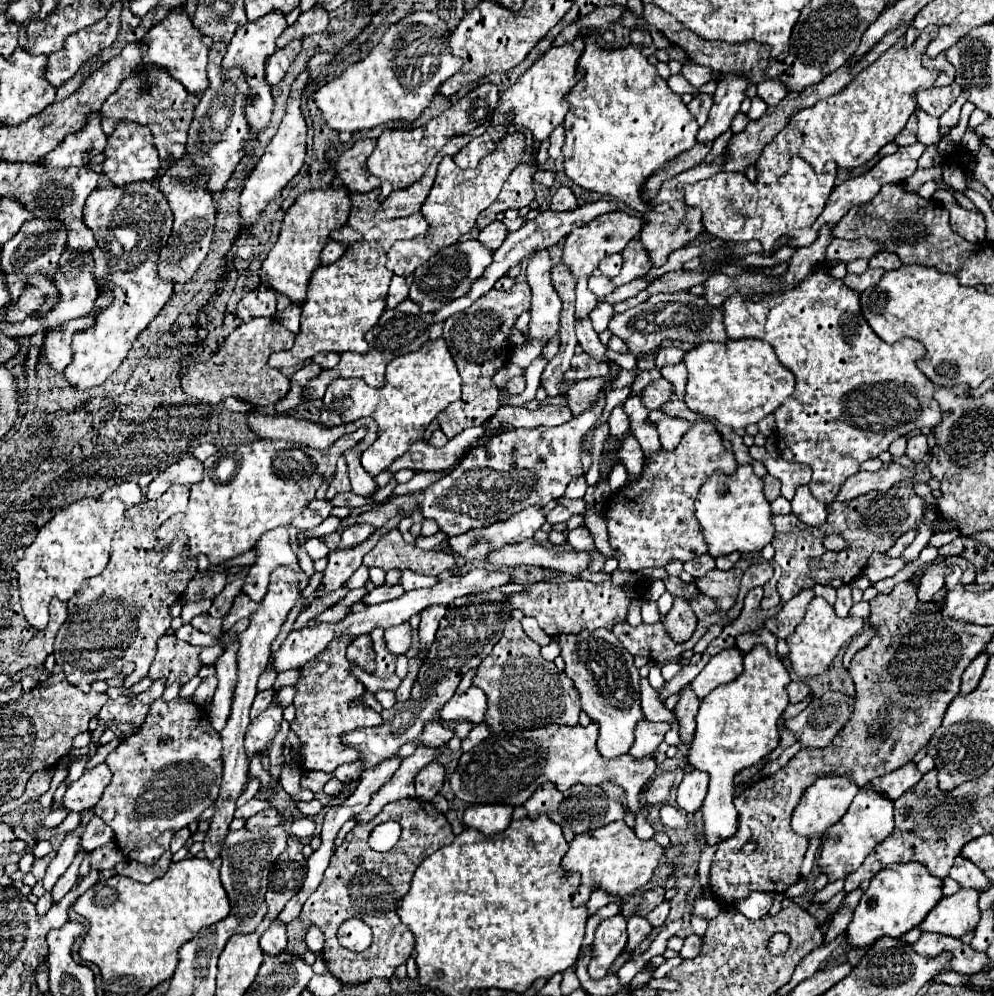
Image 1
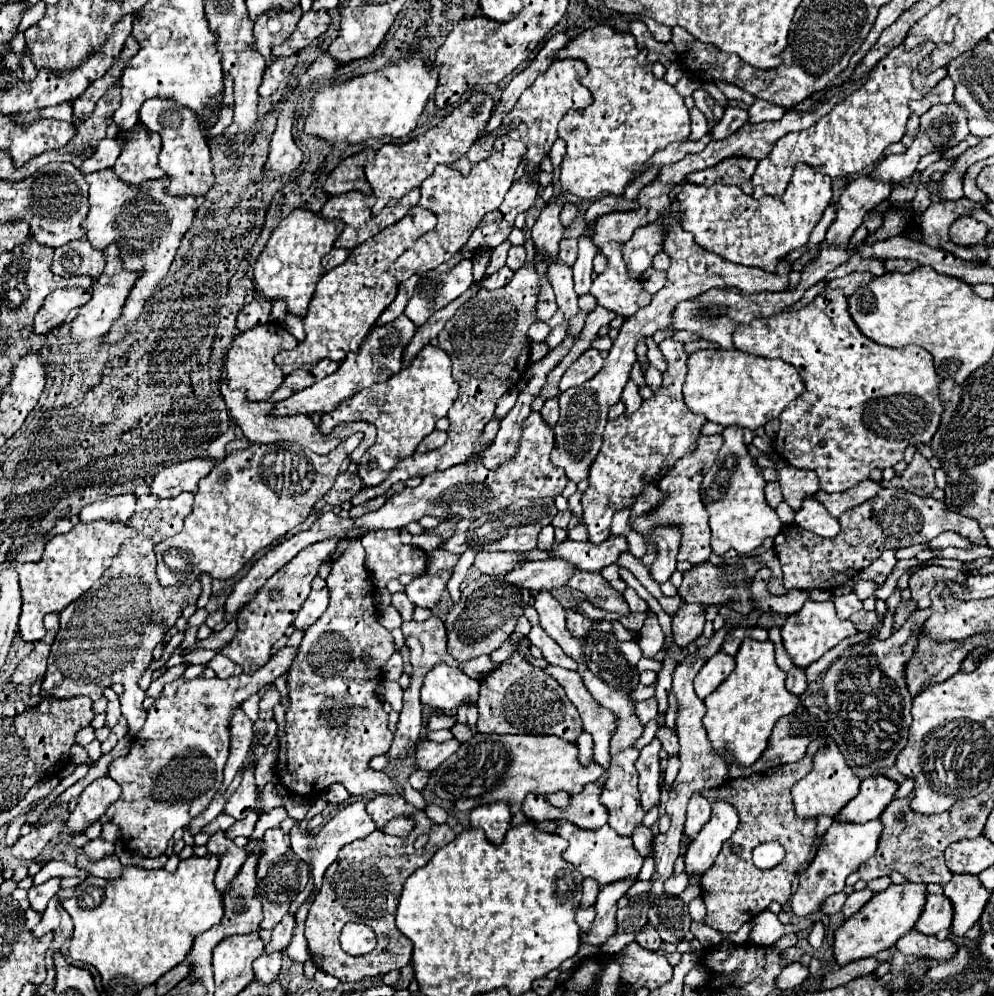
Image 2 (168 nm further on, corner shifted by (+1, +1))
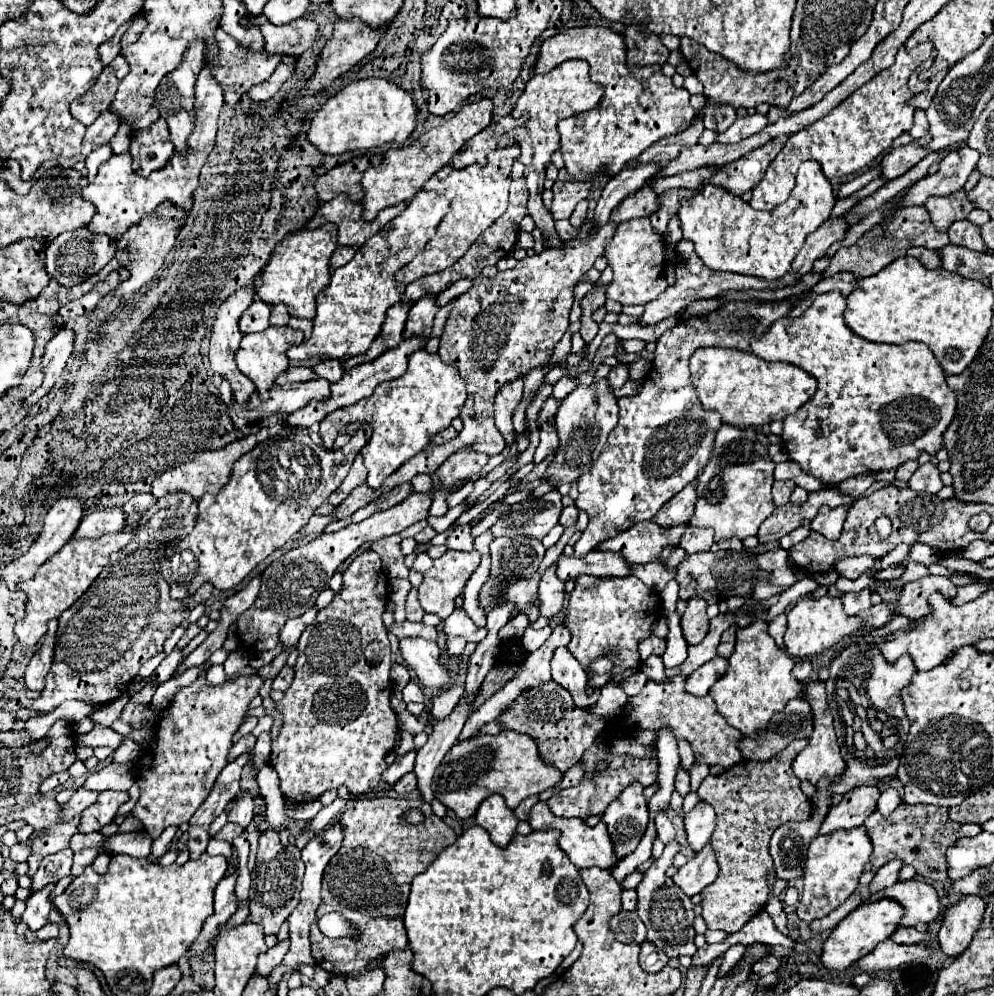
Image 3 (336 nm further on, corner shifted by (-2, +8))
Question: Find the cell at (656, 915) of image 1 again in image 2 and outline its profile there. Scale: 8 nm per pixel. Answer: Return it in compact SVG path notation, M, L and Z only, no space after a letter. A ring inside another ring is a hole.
M646 923L646 925L642 927L642 931L638 933L636 941L638 941L644 949L648 949L648 951L658 951L658 949L660 949L660 935L658 935L656 927L650 925L650 923Z

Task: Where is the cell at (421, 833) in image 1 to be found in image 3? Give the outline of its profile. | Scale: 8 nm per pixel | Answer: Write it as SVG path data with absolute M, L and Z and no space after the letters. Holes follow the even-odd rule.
M387 796L351 800L345 806L345 810L341 812L337 822L343 828L343 846L339 848L335 858L331 858L331 862L325 868L323 890L321 890L323 902L317 910L317 918L321 918L327 912L339 912L347 920L359 926L361 938L357 938L355 942L347 938L327 938L319 930L317 922L313 922L309 940L311 940L311 950L313 950L313 958L317 960L317 966L327 970L329 974L347 976L347 974L357 974L359 970L365 970L367 966L379 962L383 954L387 954L387 950L409 946L407 936L405 936L405 926L403 926L403 912L405 912L407 896L411 890L411 880L415 878L415 874L427 870L429 864L439 856L439 852L451 846L457 840L457 836L441 818L433 814L431 804L423 800L401 800L401 798L387 798ZM407 810L419 810L425 816L425 820L417 826L407 824L403 820L403 814Z

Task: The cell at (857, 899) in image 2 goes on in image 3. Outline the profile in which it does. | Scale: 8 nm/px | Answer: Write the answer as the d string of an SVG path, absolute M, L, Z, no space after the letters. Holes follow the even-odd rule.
M895 858L895 860L887 862L885 866L881 866L877 870L877 874L875 874L875 880L871 882L871 892L875 894L875 892L879 892L879 890L883 890L887 886L893 886L899 880L901 866L903 866L903 860L899 860L899 858Z

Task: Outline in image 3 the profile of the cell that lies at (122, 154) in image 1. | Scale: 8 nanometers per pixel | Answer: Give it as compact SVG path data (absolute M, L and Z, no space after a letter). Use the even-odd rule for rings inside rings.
M159 118L147 130L135 132L129 152L133 156L133 170L137 176L147 176L159 170L159 166L163 166L163 162L167 162L167 158L175 152L167 122Z

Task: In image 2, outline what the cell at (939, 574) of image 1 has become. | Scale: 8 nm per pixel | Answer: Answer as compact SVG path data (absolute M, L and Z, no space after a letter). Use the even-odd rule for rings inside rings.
M930 565L930 567L924 567L920 571L916 571L912 577L910 577L910 589L912 589L912 599L918 603L920 609L926 609L930 607L930 591L932 587L938 583L938 581L944 581L944 579L950 579L954 583L964 583L966 581L966 573L962 571L954 571L954 569L948 569L946 567L940 567L940 565Z

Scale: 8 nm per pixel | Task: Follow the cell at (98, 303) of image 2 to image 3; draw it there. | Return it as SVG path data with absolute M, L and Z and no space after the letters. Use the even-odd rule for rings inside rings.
M163 202L155 212L145 214L137 226L129 228L129 232L123 234L123 238L117 242L117 254L115 256L121 260L121 266L131 272L131 278L125 280L125 282L121 282L121 286L115 290L117 298L127 300L143 284L147 284L147 282L153 280L155 272L163 266L163 260L165 260L167 252L175 246L175 240L177 240L181 228L187 222L187 216L189 216L187 210L177 208L171 202Z

